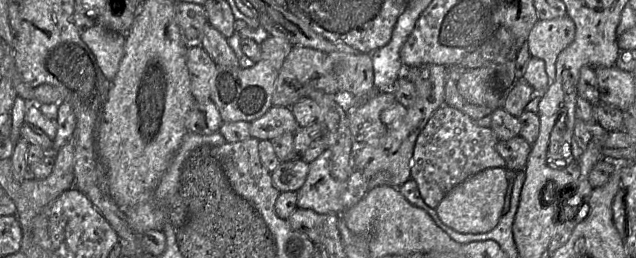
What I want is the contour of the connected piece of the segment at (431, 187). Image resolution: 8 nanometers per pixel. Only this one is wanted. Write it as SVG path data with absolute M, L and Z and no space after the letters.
M447 105L436 110L416 139L410 166L410 178L416 182L424 202L436 208L452 188L471 176L489 168L505 168L505 161L495 148L497 141L491 128L476 125L475 121L461 111Z

